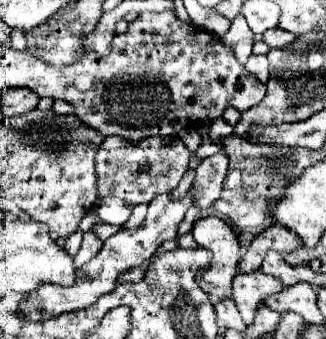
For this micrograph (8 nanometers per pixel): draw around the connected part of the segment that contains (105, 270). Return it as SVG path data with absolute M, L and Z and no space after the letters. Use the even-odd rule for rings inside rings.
M189 193L183 199L179 199L179 201L173 201L171 195L155 197L155 201L151 201L149 207L147 207L145 223L141 227L137 227L137 229L119 229L113 237L109 237L103 243L103 249L88 264L85 264L77 271L74 285L71 285L71 287L41 285L39 289L31 291L27 295L27 299L41 299L45 303L45 319L49 317L49 313L53 313L57 317L61 313L69 313L69 311L77 311L77 309L85 309L85 307L93 305L101 295L111 293L115 289L117 277L121 273L125 273L131 267L139 267L141 263L149 261L163 241L177 237L179 223L183 221L187 209L191 209L195 205L193 199L189 199L189 197L191 197Z

